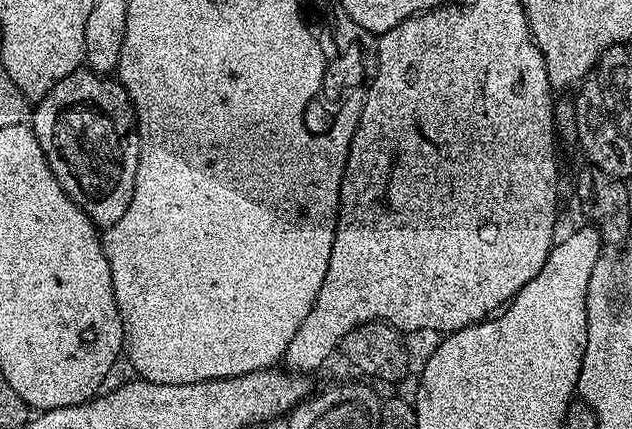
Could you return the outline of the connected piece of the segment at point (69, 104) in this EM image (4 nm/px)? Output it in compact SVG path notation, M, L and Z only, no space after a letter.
M81 68L58 80L44 98L35 103L30 114L30 125L42 152L66 196L86 212L86 216L98 228L107 228L122 220L122 212L132 199L134 176L138 172L140 159L140 136L136 132L136 112L132 101L119 81L111 77L93 74L87 68Z

